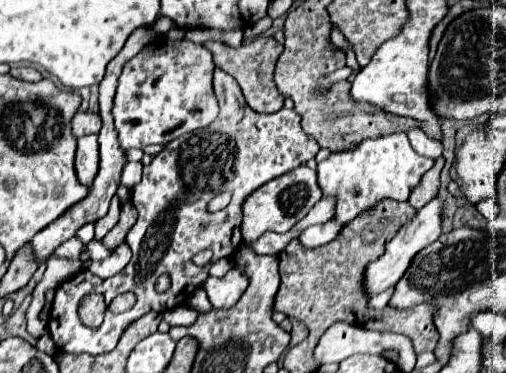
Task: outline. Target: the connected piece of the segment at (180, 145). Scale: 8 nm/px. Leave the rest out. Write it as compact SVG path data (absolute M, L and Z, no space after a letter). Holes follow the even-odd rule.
M215 69L213 87L219 101L217 119L209 127L167 143L163 151L143 167L143 179L131 191L131 201L139 219L125 239L133 251L129 265L109 279L79 271L57 287L49 317L49 333L59 351L89 355L109 353L117 345L125 327L141 315L149 311L163 313L185 303L209 275L209 267L193 265L191 257L203 249L211 249L215 261L231 257L243 241L239 225L241 203L245 197L273 177L289 173L317 155L319 145L301 129L301 115L297 111L281 109L271 115L255 113L245 103L237 81L221 69ZM223 191L231 193L231 203L219 213L207 213L207 203ZM163 273L171 277L171 287L165 293L157 293L153 285ZM125 291L137 295L137 303L129 311L121 315L107 311L99 329L89 329L81 323L77 305L85 293L101 293L105 301L111 301Z

